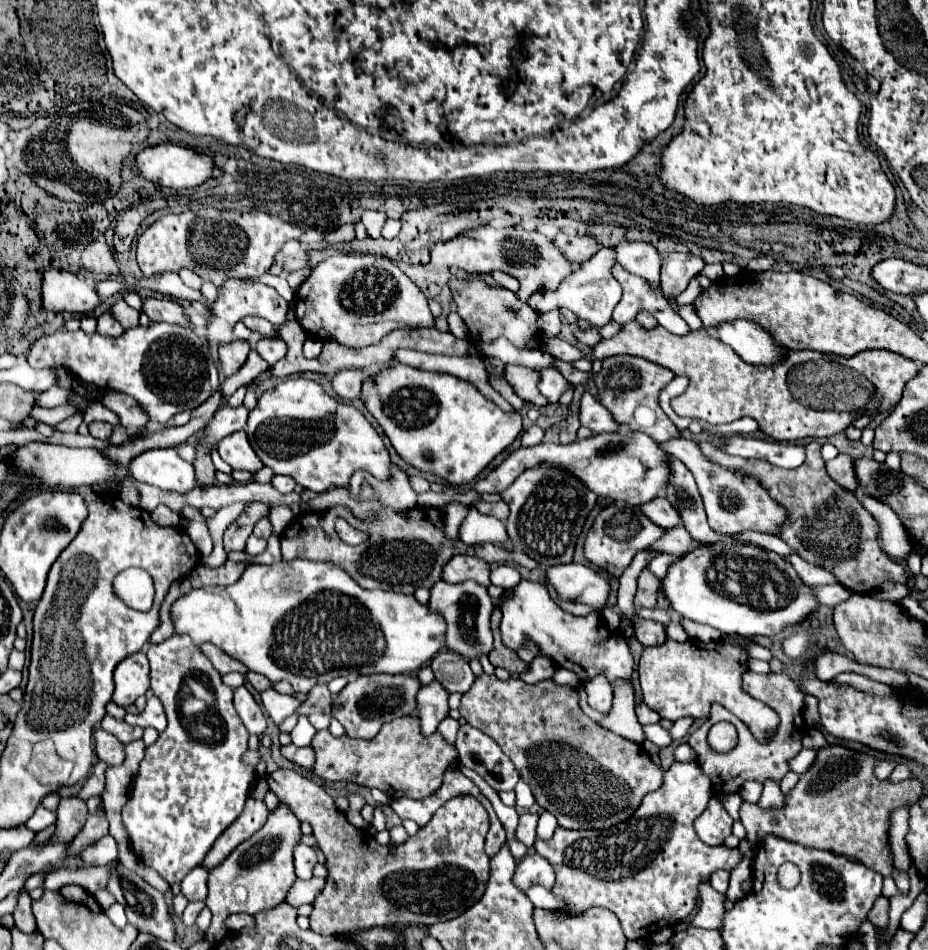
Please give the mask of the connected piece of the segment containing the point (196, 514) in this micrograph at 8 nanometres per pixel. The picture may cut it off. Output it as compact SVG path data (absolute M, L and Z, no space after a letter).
M185 505L185 507L181 509L181 517L191 519L191 523L189 523L189 527L187 527L187 533L189 533L191 541L197 545L199 553L201 553L203 557L207 557L207 555L213 551L213 541L211 541L209 529L207 529L207 525L205 525L205 517L201 515L199 509L189 507L189 505Z

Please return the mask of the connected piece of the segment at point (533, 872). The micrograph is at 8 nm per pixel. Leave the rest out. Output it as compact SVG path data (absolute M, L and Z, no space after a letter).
M533 853L533 855L525 855L521 859L521 863L517 865L517 875L513 879L521 891L531 887L533 883L539 883L539 885L551 889L555 885L555 871L545 857Z

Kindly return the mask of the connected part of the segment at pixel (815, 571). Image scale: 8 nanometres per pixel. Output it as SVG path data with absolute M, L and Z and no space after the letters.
M789 555L785 557L793 563L795 571L801 575L801 579L805 579L805 583L809 585L837 585L839 581L829 573L825 571L823 567L817 567L817 565L811 565L811 563L805 563L801 557L797 555Z

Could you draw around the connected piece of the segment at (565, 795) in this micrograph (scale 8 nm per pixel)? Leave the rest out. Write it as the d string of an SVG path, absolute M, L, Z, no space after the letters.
M483 673L463 695L459 711L469 725L499 743L501 751L515 763L521 779L531 787L537 805L553 813L561 827L595 831L609 829L621 821L627 821L641 805L641 799L661 787L663 769L649 759L641 745L593 725L577 703L579 695L573 687L559 687L549 679L527 685L521 679L501 681L495 675Z

